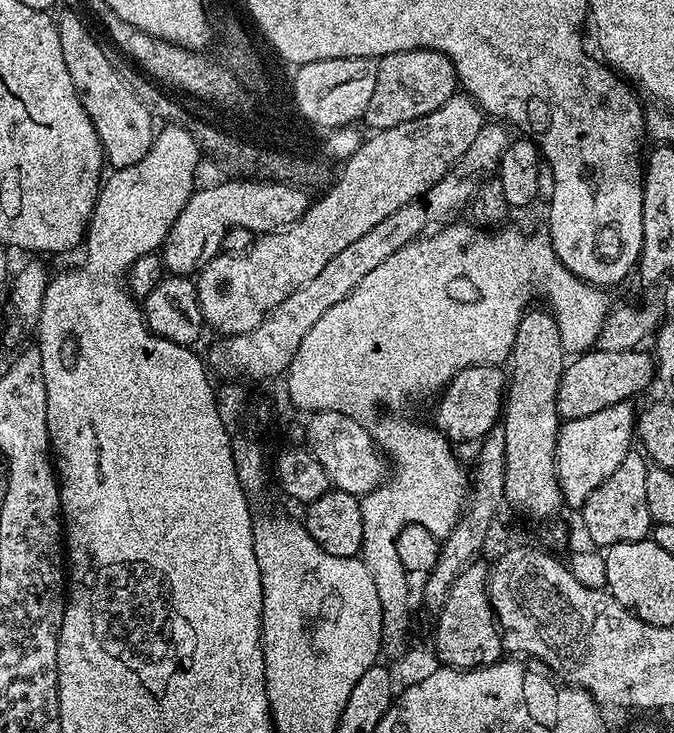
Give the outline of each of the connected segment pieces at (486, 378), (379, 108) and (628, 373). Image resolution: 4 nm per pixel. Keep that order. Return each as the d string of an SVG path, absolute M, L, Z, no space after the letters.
M479 364L464 368L439 393L436 404L436 431L447 436L449 441L484 440L497 427L505 405L506 372L495 364Z
M429 48L386 54L379 57L374 78L374 95L370 97L370 106L366 106L362 120L372 130L402 126L402 122L414 122L414 118L434 114L434 110L441 108L457 92L454 62L450 62L446 54Z
M596 348L581 352L575 357L576 360L567 365L561 376L561 384L558 386L557 412L561 421L573 420L574 418L586 418L589 414L596 413L597 410L606 410L606 406L614 406L623 400L631 401L635 392L640 392L651 380L657 379L656 362L651 351L637 350L602 350Z

